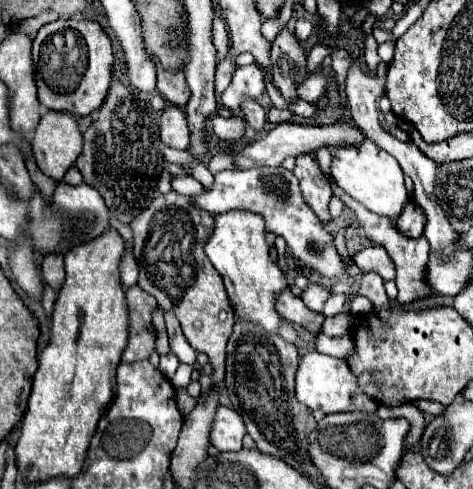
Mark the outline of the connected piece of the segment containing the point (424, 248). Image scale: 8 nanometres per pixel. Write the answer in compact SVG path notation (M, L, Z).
M332 179L331 188L333 195L338 196L340 199L342 197L342 201L355 212L355 216L359 218L359 222L361 222L363 228L365 228L366 236L369 236L373 242L377 242L379 246L383 246L383 248L391 254L391 258L393 258L393 262L395 262L395 266L397 266L395 284L397 284L399 294L397 294L397 300L395 300L395 302L397 302L397 304L409 304L409 302L415 302L415 300L421 300L421 298L431 296L431 290L427 290L427 286L423 286L423 274L427 274L427 254L429 254L427 238L421 236L421 238L415 238L415 240L413 240L413 238L403 236L403 234L395 228L395 223L392 222L391 219L377 218L375 214L363 210L363 206L359 206L357 201L343 192Z

